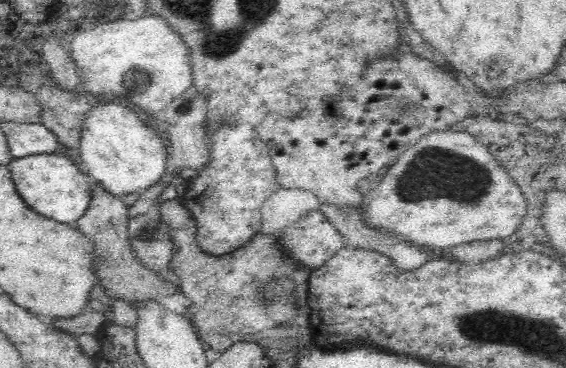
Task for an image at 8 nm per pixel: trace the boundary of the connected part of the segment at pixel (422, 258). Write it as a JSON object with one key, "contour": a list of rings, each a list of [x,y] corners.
{"contour":[[[321,203],[320,212],[337,228],[337,231],[341,234],[341,239],[343,239],[343,246],[373,250],[384,254],[399,271],[412,271],[416,268],[421,268],[421,265],[425,264],[425,262],[432,261],[427,251],[419,248],[419,245],[414,245],[409,241],[403,240],[392,232],[381,233],[377,228],[370,228],[362,221],[362,216],[355,210],[347,213],[347,211],[341,211],[336,206]]]}

